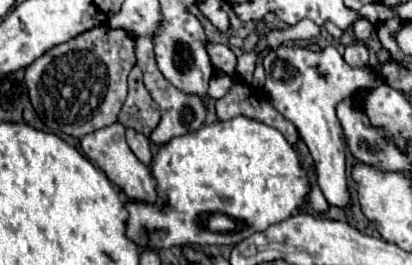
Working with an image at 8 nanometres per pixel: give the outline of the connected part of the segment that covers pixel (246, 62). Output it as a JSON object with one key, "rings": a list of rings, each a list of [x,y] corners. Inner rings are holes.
{"rings":[[[256,51],[246,53],[246,57],[240,57],[238,59],[238,77],[246,77],[246,83],[252,81],[252,71],[254,71],[256,59],[258,59]]]}

